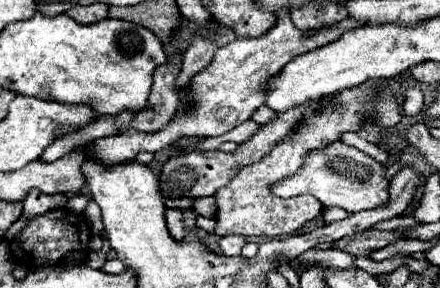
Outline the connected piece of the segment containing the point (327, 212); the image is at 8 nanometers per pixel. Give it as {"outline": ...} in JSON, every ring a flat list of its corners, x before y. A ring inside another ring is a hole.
{"outline":[[328,207,323,212,325,224,330,224,334,221,342,220,350,216,350,213,339,207]]}

